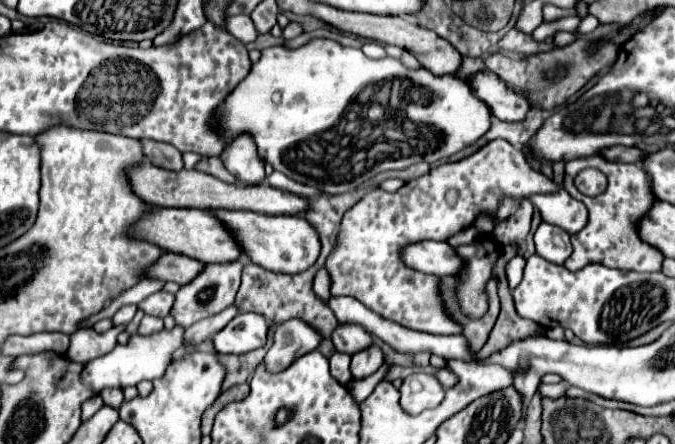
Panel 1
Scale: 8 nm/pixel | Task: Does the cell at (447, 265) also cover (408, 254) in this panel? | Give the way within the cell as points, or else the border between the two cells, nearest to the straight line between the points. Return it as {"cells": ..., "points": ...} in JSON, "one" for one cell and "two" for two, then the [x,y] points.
{"cells":"one","points":[[440,261]]}

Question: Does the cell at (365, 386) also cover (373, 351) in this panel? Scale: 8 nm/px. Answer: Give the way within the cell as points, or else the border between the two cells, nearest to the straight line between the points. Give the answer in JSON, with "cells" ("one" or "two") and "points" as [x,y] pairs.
{"cells":"two","points":[[352,379],[360,380],[370,376],[381,367],[384,361]]}

